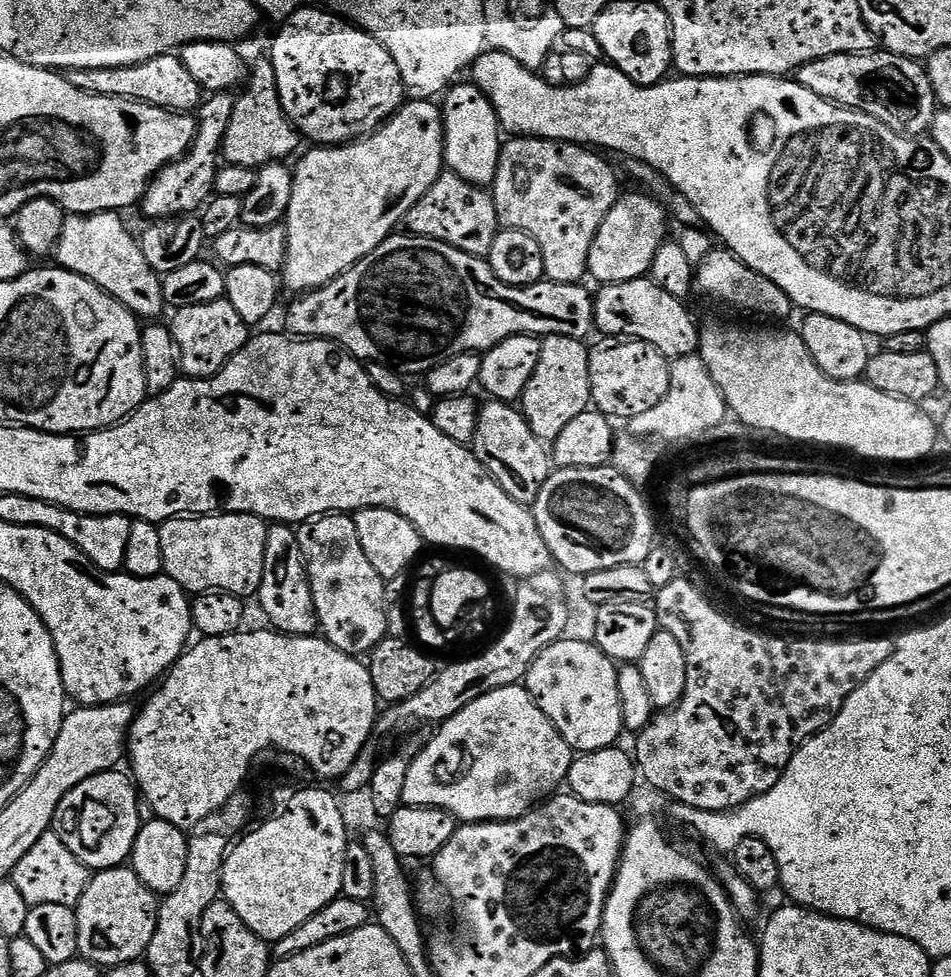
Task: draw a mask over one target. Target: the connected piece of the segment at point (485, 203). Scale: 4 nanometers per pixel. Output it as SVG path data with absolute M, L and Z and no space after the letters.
M450 171L440 175L434 186L430 186L423 198L408 211L407 231L414 236L425 235L424 220L432 220L433 226L436 227L435 239L452 244L466 254L481 258L487 257L498 231L496 207L492 201L491 191L478 188Z

